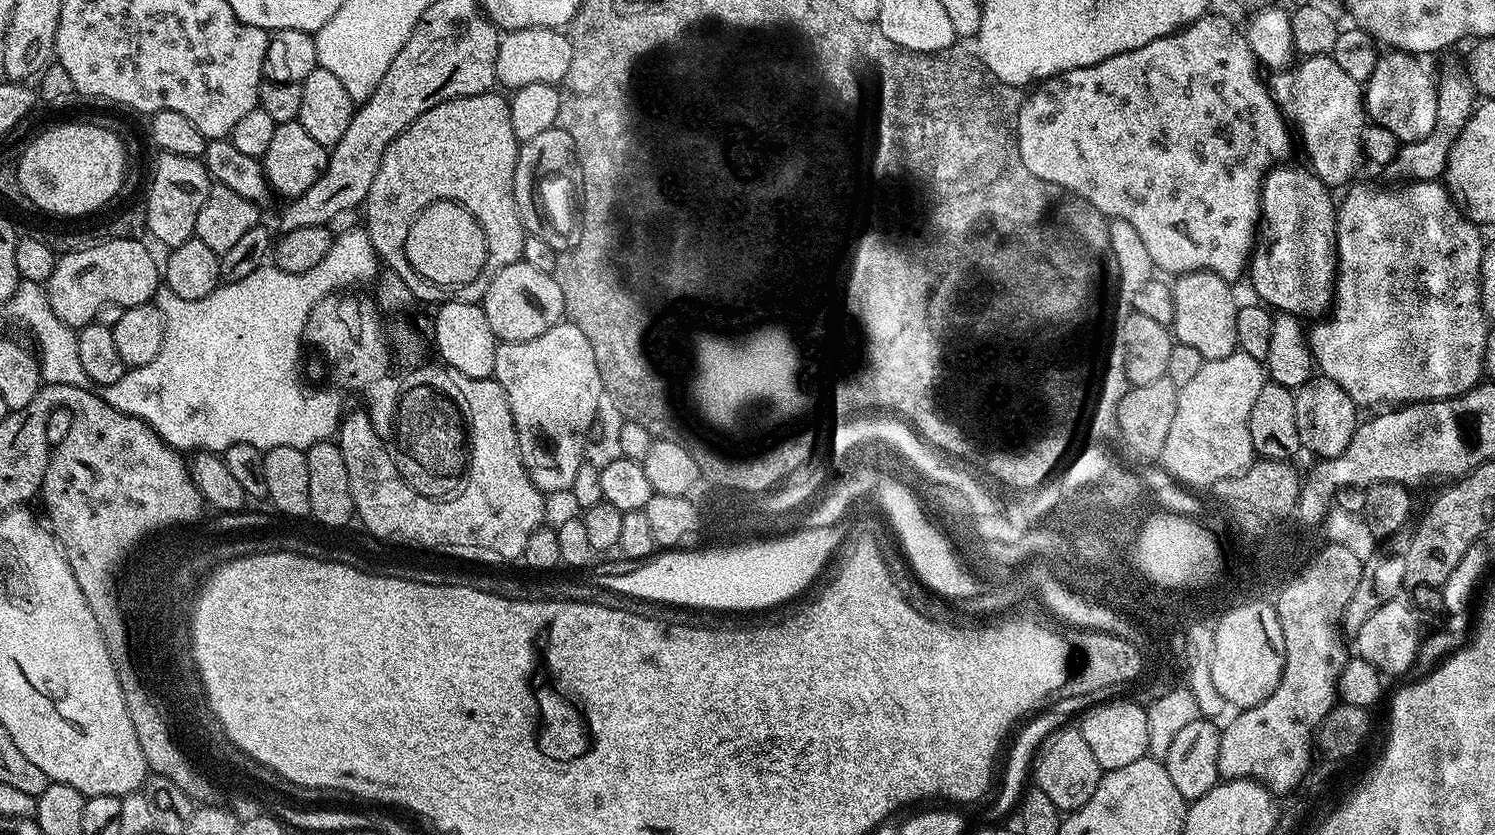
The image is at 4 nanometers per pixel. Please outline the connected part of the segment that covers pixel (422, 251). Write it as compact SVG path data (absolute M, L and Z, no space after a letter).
M437 200L417 213L408 228L404 253L419 279L438 286L456 286L472 281L490 254L481 225L471 212L451 200Z

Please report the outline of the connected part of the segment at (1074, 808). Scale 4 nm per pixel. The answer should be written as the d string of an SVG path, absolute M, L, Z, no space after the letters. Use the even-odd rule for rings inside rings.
M1063 726L1050 735L1040 744L1034 759L1034 780L1035 787L1042 790L1042 794L1046 794L1046 798L1050 798L1050 802L1054 802L1054 806L1062 814L1077 812L1082 806L1086 806L1086 802L1090 802L1090 794L1094 794L1094 790L1098 790L1098 782L1102 775L1102 770L1098 766L1098 762L1094 759L1094 754L1090 750L1090 746L1086 742L1086 738L1082 738L1079 727Z

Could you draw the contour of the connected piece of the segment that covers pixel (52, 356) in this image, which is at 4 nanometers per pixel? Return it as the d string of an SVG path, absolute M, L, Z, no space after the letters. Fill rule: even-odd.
M21 280L20 284L10 294L10 298L2 305L5 312L12 320L32 328L32 336L40 347L38 351L38 363L40 365L40 379L44 384L57 384L58 386L78 386L88 388L90 381L82 370L82 361L78 359L78 342L76 341L77 329L66 326L50 310L50 302L45 285L35 284L29 280Z

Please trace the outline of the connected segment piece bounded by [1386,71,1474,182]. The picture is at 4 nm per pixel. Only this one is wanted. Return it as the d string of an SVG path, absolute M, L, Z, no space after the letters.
M1463 71L1448 72L1439 77L1436 84L1436 101L1438 114L1434 114L1434 130L1426 134L1418 142L1401 143L1400 152L1386 166L1386 172L1393 176L1396 182L1411 182L1414 180L1440 180L1446 170L1446 162L1458 134L1462 134L1462 126L1472 117L1474 107L1474 89L1472 81Z

